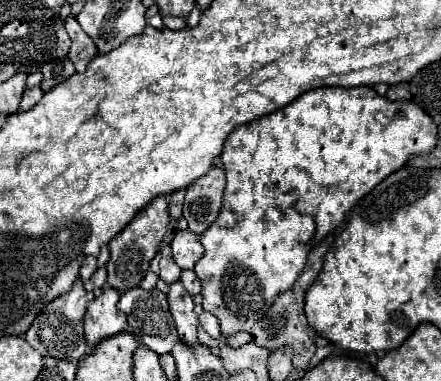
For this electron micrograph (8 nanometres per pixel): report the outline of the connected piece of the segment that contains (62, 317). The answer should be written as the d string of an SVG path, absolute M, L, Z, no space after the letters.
M77 278L73 282L73 288L67 294L55 298L53 302L49 302L41 310L41 314L33 320L31 328L27 330L25 340L41 356L51 356L51 358L57 358L57 360L79 362L87 354L87 344L85 344L85 338L83 338L83 316L85 316L85 310L87 310L91 300L93 300L93 292L85 292L83 282Z

